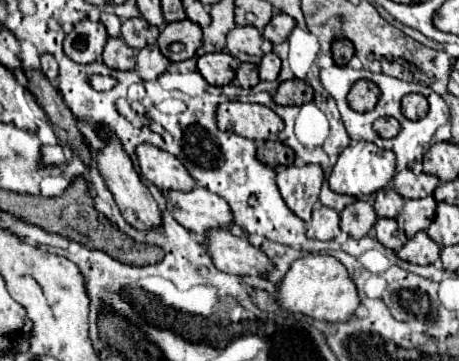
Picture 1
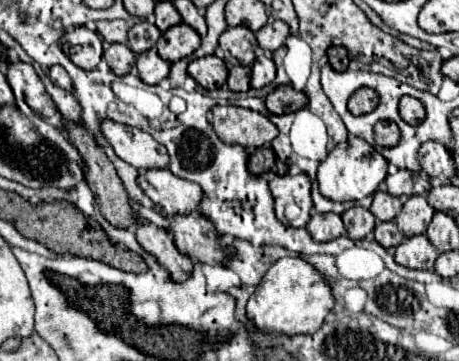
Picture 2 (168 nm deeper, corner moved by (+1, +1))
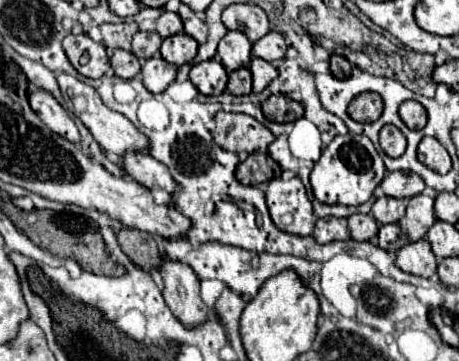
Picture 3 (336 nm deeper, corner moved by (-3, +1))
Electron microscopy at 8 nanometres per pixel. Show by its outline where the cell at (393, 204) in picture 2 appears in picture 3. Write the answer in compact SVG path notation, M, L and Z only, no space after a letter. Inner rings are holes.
M382 196L374 202L372 206L372 216L380 222L380 224L392 224L398 222L404 216L406 210L406 200L402 198L390 198L390 196Z

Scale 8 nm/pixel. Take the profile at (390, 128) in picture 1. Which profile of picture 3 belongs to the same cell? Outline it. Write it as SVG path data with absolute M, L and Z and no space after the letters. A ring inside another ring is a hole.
M386 124L382 130L380 130L380 146L382 150L390 156L390 158L398 158L404 154L406 150L406 138L404 134L392 126L392 124Z

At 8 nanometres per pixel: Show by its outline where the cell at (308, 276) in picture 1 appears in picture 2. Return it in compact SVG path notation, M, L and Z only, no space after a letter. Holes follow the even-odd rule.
M280 258L274 266L264 274L262 282L256 286L256 292L250 296L246 312L252 324L260 330L274 330L282 334L312 334L316 332L326 314L334 310L334 294L324 278L310 262L304 258Z

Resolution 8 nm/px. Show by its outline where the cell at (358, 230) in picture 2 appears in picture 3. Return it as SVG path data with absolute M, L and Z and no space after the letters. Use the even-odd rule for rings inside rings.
M352 214L348 218L348 230L350 230L352 240L368 242L368 240L376 238L378 222L374 220L372 214Z

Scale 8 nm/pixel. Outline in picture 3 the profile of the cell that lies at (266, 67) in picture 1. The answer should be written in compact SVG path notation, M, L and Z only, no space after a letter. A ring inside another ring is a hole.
M252 58L250 72L252 72L252 82L254 82L254 88L252 88L254 94L262 92L278 76L278 70L270 62L260 60L260 58Z

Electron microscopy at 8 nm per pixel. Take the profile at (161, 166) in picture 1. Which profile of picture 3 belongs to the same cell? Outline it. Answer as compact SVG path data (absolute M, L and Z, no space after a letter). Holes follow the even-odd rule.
M58 74L56 80L58 80L60 92L62 92L62 98L64 98L68 110L82 120L82 124L90 130L90 134L102 146L102 150L106 150L110 154L116 154L116 156L122 156L126 150L146 150L148 148L146 136L140 134L136 130L136 126L126 116L122 116L122 114L106 108L104 102L100 100L98 92L92 86L80 82L78 78L74 78L70 74ZM78 102L82 102L82 104L78 104Z

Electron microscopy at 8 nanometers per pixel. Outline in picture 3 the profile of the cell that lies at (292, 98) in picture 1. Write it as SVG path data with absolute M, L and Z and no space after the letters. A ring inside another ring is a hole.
M284 94L270 96L262 104L262 112L272 122L296 122L304 114L302 104L294 102L290 96L284 96Z

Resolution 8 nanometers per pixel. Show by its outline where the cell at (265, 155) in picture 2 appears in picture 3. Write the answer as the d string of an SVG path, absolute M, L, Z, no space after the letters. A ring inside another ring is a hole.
M250 154L236 168L236 180L244 186L258 186L280 176L280 166L268 154Z

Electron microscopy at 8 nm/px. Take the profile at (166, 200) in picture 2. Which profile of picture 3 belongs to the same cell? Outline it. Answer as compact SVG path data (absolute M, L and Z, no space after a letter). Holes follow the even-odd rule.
M126 152L120 158L122 168L126 174L130 174L138 184L152 188L152 186L162 186L166 192L174 192L174 180L170 178L170 172L162 162L152 158L146 152Z

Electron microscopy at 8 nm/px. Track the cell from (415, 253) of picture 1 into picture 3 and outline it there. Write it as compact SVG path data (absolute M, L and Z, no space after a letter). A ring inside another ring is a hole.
M418 240L418 242L402 246L396 254L396 266L404 272L410 272L422 278L434 278L436 276L436 256L430 248L430 242Z

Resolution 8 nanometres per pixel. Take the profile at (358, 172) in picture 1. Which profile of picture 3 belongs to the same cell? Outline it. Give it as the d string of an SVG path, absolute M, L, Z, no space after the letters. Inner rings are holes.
M346 134L346 136L336 136L322 150L322 156L314 164L314 170L310 174L310 186L312 186L314 198L322 204L360 206L372 198L374 188L384 178L384 172L386 172L384 162L378 156L370 138L358 136L358 134Z

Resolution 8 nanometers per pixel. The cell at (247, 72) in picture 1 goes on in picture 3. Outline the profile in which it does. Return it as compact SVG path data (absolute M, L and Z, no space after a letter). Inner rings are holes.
M240 68L230 72L228 76L228 92L234 96L250 94L252 92L252 74L248 68Z

